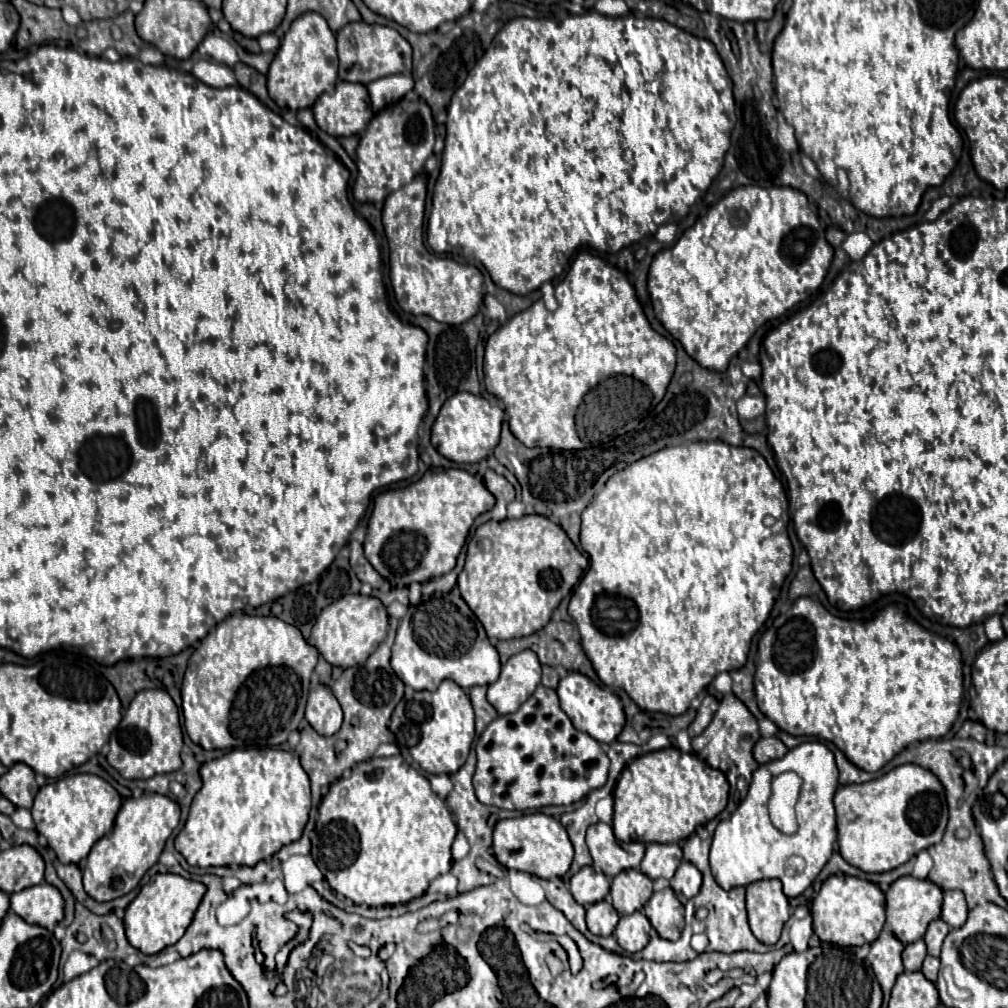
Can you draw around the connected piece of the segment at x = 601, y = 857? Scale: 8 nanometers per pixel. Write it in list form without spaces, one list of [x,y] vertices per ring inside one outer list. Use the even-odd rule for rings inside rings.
[[[596,823],[586,833],[586,843],[590,849],[590,855],[594,859],[594,867],[606,873],[606,877],[614,877],[624,869],[636,869],[644,857],[644,845],[634,843],[622,843],[614,837],[612,825],[608,823]]]

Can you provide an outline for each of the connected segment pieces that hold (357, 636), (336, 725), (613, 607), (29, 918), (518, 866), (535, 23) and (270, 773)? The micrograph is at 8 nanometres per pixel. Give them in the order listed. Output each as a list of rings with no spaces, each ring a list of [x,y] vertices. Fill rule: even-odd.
[[[360,593],[344,595],[336,603],[330,603],[328,607],[322,609],[312,627],[310,643],[330,665],[346,669],[366,661],[366,657],[370,657],[384,641],[386,629],[388,629],[388,611],[380,599]]]
[[[316,685],[306,703],[306,719],[320,735],[334,735],[342,725],[342,707],[326,685]]]
[[[696,441],[678,447],[666,447],[650,457],[630,463],[624,471],[612,475],[606,487],[594,497],[594,501],[582,513],[580,543],[590,557],[590,567],[574,587],[570,598],[568,613],[572,615],[586,655],[590,657],[598,677],[608,687],[624,689],[640,709],[658,711],[668,715],[680,715],[690,707],[690,701],[704,691],[714,675],[722,671],[740,669],[746,663],[752,637],[766,623],[772,605],[780,593],[786,575],[792,569],[792,545],[788,539],[788,499],[784,495],[782,483],[774,477],[766,459],[748,447],[730,447],[722,441]],[[766,517],[774,517],[774,525],[764,525]]]
[[[40,883],[20,893],[12,893],[10,909],[26,923],[40,925],[50,931],[54,931],[54,927],[64,919],[64,899],[50,883]]]
[[[528,813],[516,819],[500,819],[494,827],[492,849],[494,849],[496,859],[504,867],[532,873],[540,879],[552,879],[552,877],[566,875],[566,871],[572,865],[572,857],[574,857],[572,843],[562,823],[544,813]]]
[[[593,9],[579,15],[567,14],[562,19],[512,19],[496,33],[490,49],[468,73],[468,79],[450,101],[442,169],[434,187],[432,213],[428,219],[428,245],[436,253],[454,253],[480,261],[498,287],[516,295],[526,295],[536,291],[544,281],[560,277],[580,247],[590,245],[596,251],[620,251],[622,247],[656,233],[664,223],[678,223],[688,215],[694,201],[706,193],[722,169],[734,125],[732,88],[732,81],[714,45],[706,39],[698,41],[694,35],[664,19],[638,19],[634,15],[606,17]]]
[[[232,749],[228,751],[226,755],[222,755],[220,759],[214,759],[214,761],[208,761],[200,767],[200,777],[202,777],[202,789],[196,793],[194,801],[192,801],[192,807],[190,807],[190,815],[188,815],[188,821],[184,825],[184,829],[176,835],[176,849],[182,853],[182,857],[194,865],[194,867],[212,867],[212,865],[256,865],[258,861],[274,855],[280,847],[300,839],[302,831],[304,831],[304,825],[308,821],[308,811],[310,811],[310,781],[308,781],[308,775],[306,771],[302,769],[300,765],[300,759],[296,753],[290,753],[290,751],[282,751],[282,749]]]

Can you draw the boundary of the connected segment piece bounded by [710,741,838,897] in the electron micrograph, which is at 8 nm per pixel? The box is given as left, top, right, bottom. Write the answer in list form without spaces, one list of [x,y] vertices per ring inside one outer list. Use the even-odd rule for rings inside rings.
[[[808,741],[790,749],[782,759],[760,765],[754,773],[746,799],[734,811],[734,815],[718,825],[710,849],[710,867],[716,883],[722,889],[738,885],[750,885],[760,879],[780,879],[786,897],[798,897],[812,885],[834,851],[836,841],[836,811],[834,793],[838,787],[838,769],[834,753],[820,741]],[[794,771],[802,777],[802,793],[798,801],[798,833],[782,835],[768,819],[766,803],[772,797],[770,781],[778,773]]]

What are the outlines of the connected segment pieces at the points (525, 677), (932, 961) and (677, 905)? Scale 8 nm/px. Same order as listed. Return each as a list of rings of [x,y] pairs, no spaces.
[[[534,651],[516,653],[502,667],[498,681],[488,685],[488,701],[500,715],[514,713],[534,693],[540,675],[540,661]]]
[[[926,957],[924,965],[922,965],[922,973],[924,973],[924,977],[926,977],[928,981],[932,981],[932,983],[936,981],[938,969],[940,969],[940,959],[936,959],[936,957]]]
[[[670,887],[656,891],[644,905],[644,913],[660,937],[676,941],[684,927],[684,905]]]

